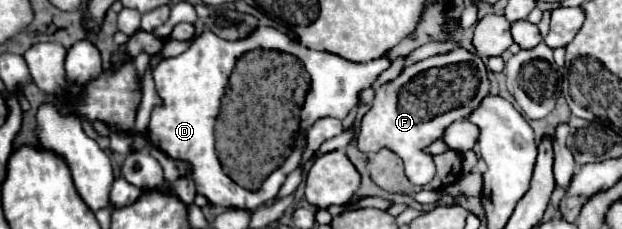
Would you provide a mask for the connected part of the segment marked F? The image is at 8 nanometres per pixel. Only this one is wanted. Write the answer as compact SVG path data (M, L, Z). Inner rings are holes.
M463 48L435 54L423 62L407 66L395 80L377 90L371 110L361 120L357 146L365 154L389 148L403 160L407 178L413 184L423 186L435 176L435 164L431 156L421 152L421 148L439 140L451 122L473 112L487 94L487 70L479 56L471 56L471 52Z

